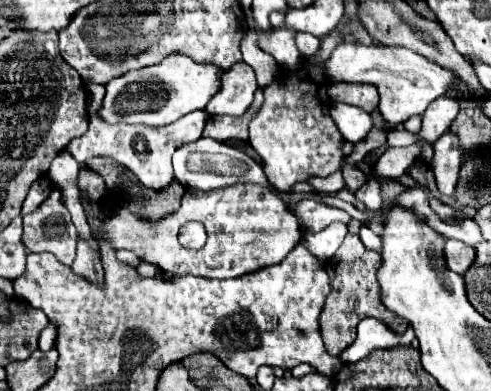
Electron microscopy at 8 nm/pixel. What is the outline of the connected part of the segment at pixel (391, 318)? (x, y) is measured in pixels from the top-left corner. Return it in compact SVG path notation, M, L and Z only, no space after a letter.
M364 250L362 256L354 258L352 262L340 262L340 260L330 262L328 274L330 274L332 290L326 298L326 306L322 308L322 314L320 314L320 334L324 340L326 352L330 356L338 356L346 346L350 346L354 342L356 324L366 316L382 320L386 326L390 326L398 334L402 334L408 328L406 320L388 312L386 306L382 306L382 302L380 302L378 282L376 282L378 266L380 266L380 254L374 250Z

